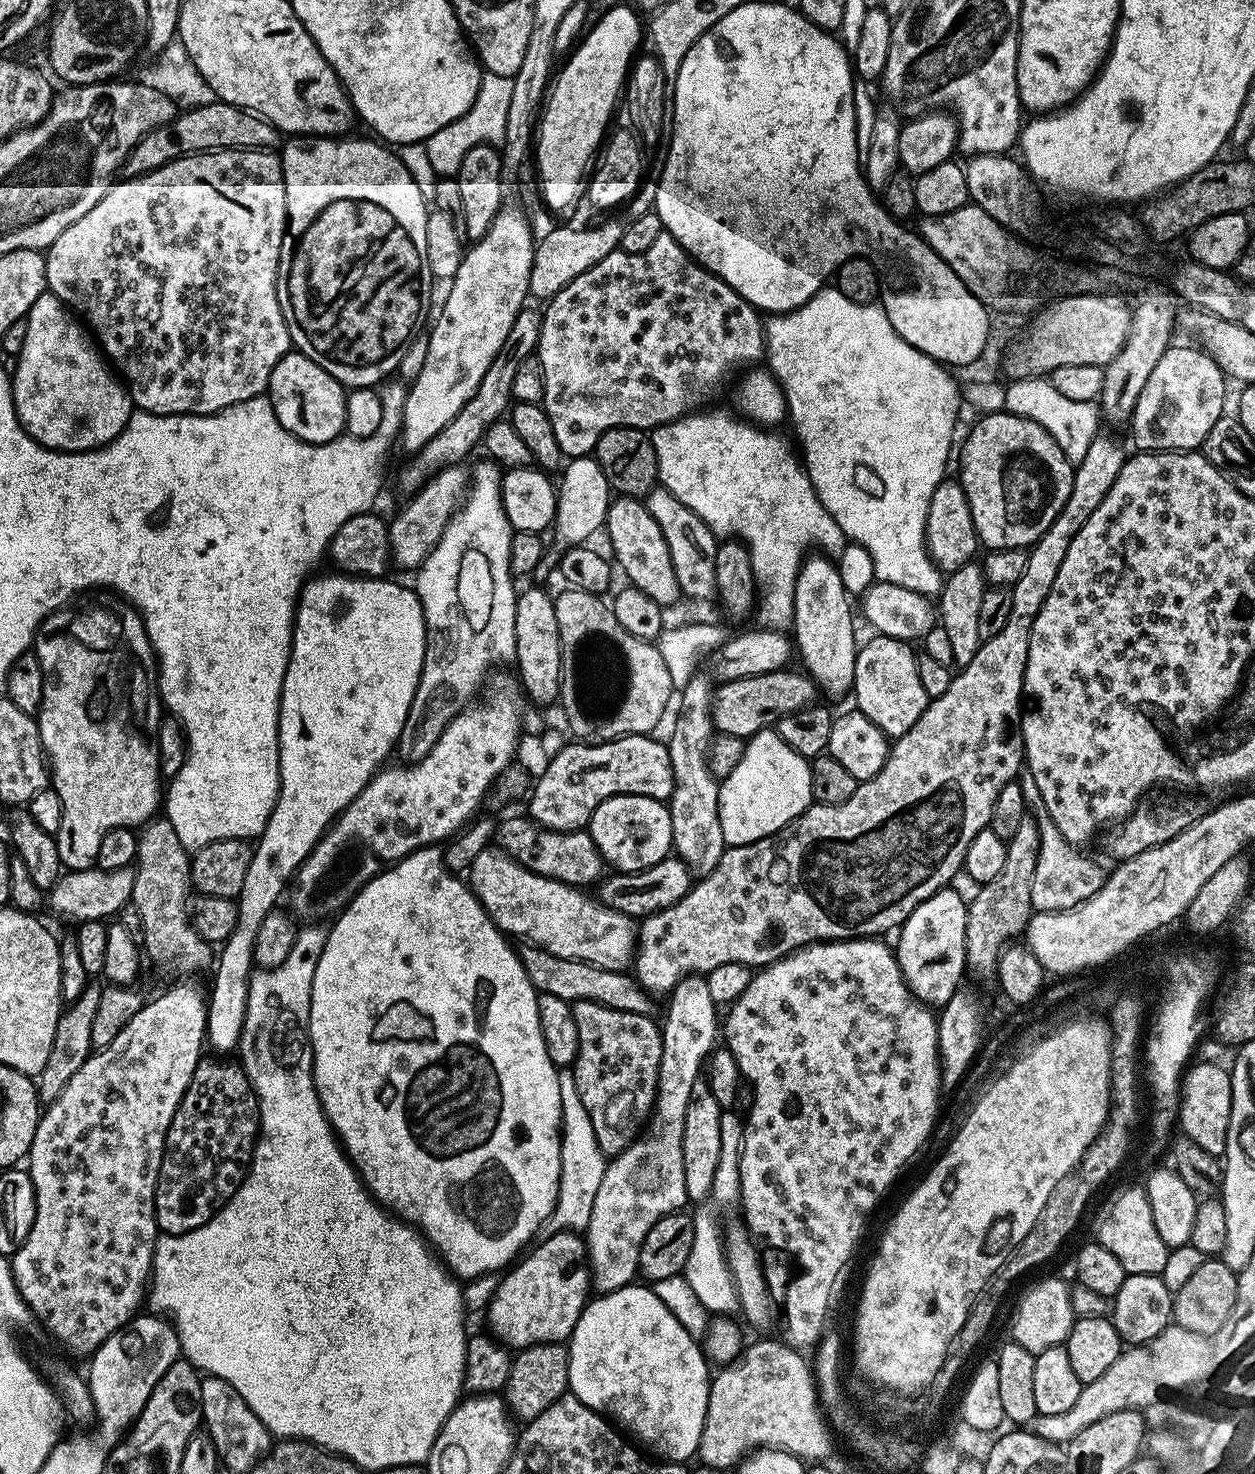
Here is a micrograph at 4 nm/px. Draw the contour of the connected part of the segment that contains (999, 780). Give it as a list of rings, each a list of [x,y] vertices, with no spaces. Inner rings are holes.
[[[1097,434],[1090,442],[1090,450],[1082,458],[1082,462],[1075,465],[1072,473],[1072,489],[1070,498],[1066,498],[1066,506],[1058,510],[1058,518],[1050,522],[1046,534],[1038,538],[1031,548],[1027,549],[1026,570],[1022,573],[1022,578],[1011,585],[1010,591],[1012,601],[1010,602],[1010,619],[1006,621],[1006,626],[1002,626],[1002,631],[994,634],[994,638],[981,643],[978,654],[961,669],[954,677],[950,687],[946,692],[938,697],[933,697],[928,704],[928,708],[923,712],[918,722],[906,730],[906,734],[895,737],[891,741],[888,749],[888,756],[880,772],[866,781],[857,783],[854,794],[846,798],[846,802],[841,804],[811,804],[801,816],[790,823],[782,830],[762,838],[758,842],[750,842],[746,846],[725,847],[721,856],[721,861],[708,876],[697,879],[689,888],[685,896],[677,904],[669,908],[663,908],[653,916],[643,917],[638,924],[638,935],[634,949],[634,979],[645,992],[655,994],[663,992],[668,994],[672,991],[680,980],[692,973],[706,974],[718,966],[727,964],[744,964],[747,968],[759,970],[766,964],[773,964],[775,960],[780,960],[788,956],[794,950],[798,950],[807,944],[819,944],[821,940],[855,940],[857,938],[876,938],[880,932],[888,932],[899,929],[904,919],[911,914],[926,898],[930,898],[940,888],[949,887],[953,883],[952,879],[959,873],[964,866],[964,855],[974,842],[974,838],[983,828],[988,827],[990,814],[994,810],[994,802],[998,798],[998,790],[1002,786],[1013,783],[1022,772],[1024,764],[1024,739],[1020,736],[1020,713],[1023,705],[1024,675],[1026,674],[1026,654],[1030,650],[1030,630],[1034,626],[1034,618],[1038,618],[1038,610],[1042,610],[1042,602],[1046,602],[1046,594],[1050,594],[1050,586],[1054,582],[1054,577],[1058,574],[1058,566],[1062,566],[1062,558],[1066,558],[1066,550],[1070,550],[1070,542],[1074,542],[1074,534],[1086,526],[1086,518],[1098,510],[1102,498],[1110,494],[1110,486],[1114,486],[1114,478],[1122,470],[1126,459],[1126,451],[1112,436]],[[1010,636],[1016,645],[1012,648],[1012,656],[1000,656],[1000,643],[1007,641]]]

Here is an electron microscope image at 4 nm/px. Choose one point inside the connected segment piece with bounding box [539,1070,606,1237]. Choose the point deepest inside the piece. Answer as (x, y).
(582, 1164)

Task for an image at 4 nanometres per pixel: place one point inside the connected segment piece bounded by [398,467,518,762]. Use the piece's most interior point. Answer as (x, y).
(465, 588)

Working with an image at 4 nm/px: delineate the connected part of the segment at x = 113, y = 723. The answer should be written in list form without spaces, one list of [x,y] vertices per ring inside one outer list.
[[[127,602],[120,604],[92,604],[88,609],[80,608],[69,616],[53,614],[40,626],[34,641],[34,651],[38,662],[42,666],[42,702],[40,711],[35,717],[36,725],[40,731],[40,744],[44,748],[44,755],[50,765],[50,787],[62,798],[62,826],[54,833],[58,842],[58,858],[62,858],[65,869],[81,872],[93,867],[96,863],[98,846],[106,834],[115,828],[135,829],[143,826],[153,819],[162,808],[162,777],[160,775],[160,745],[158,733],[162,727],[160,712],[162,701],[160,698],[160,685],[158,683],[158,665],[156,654],[152,650],[152,643],[144,629],[144,619],[139,612]]]

